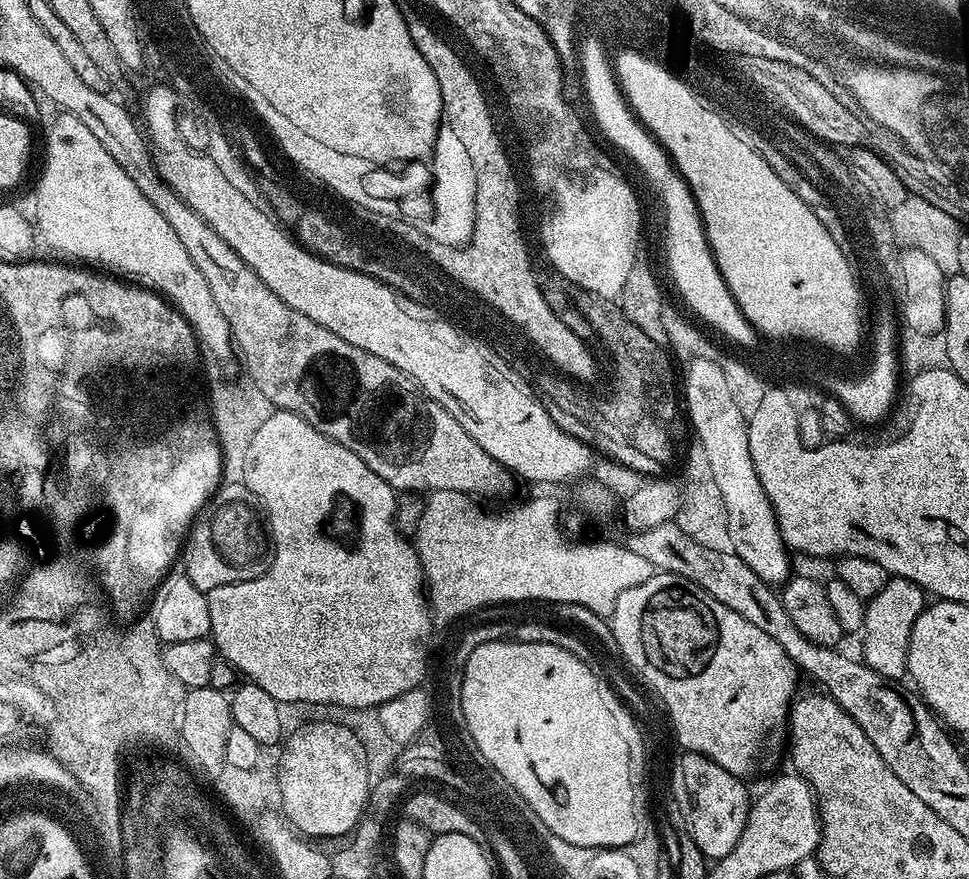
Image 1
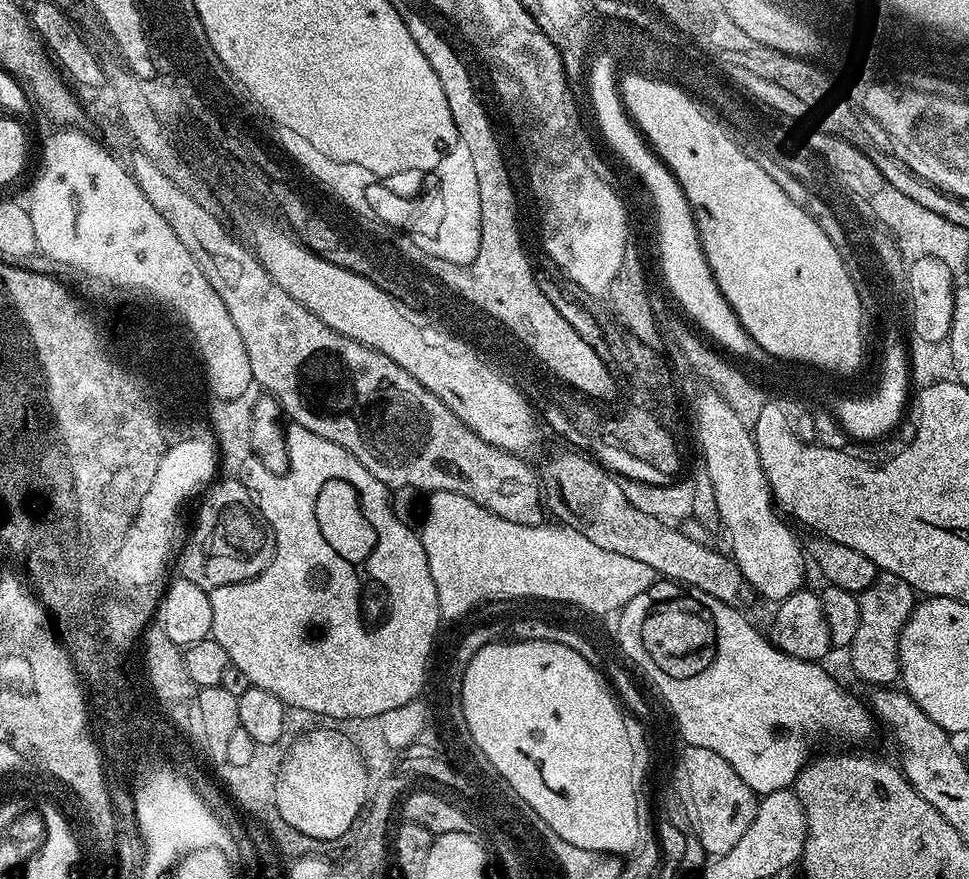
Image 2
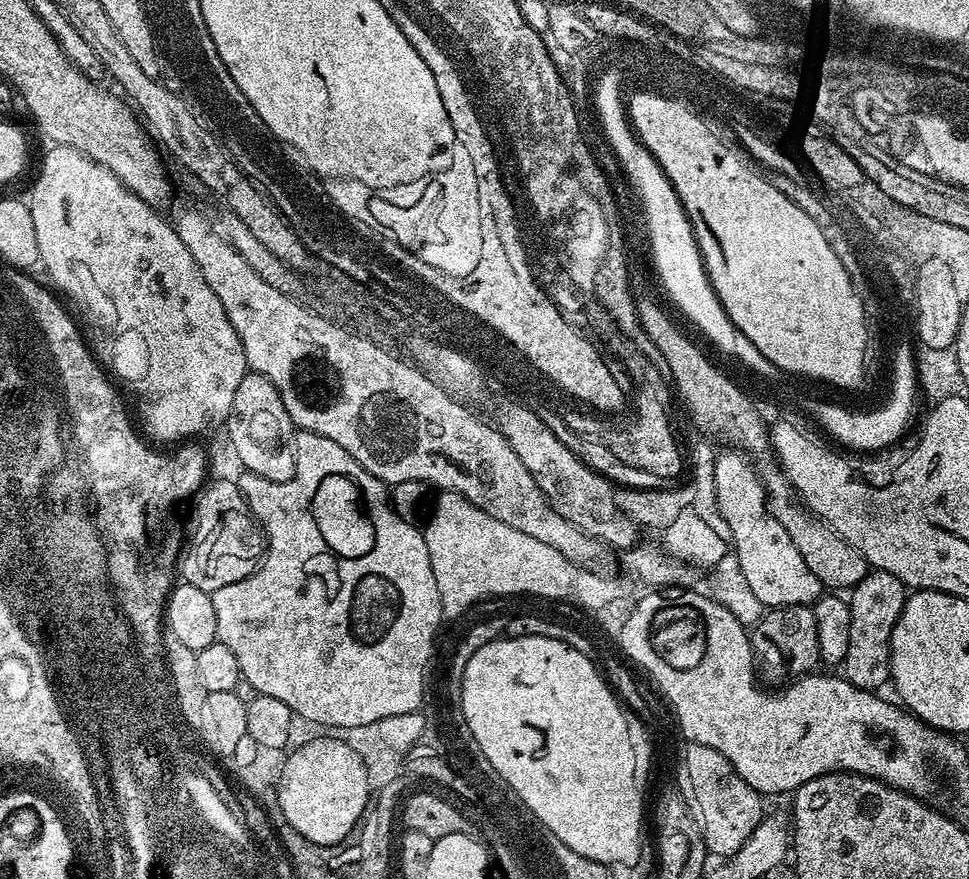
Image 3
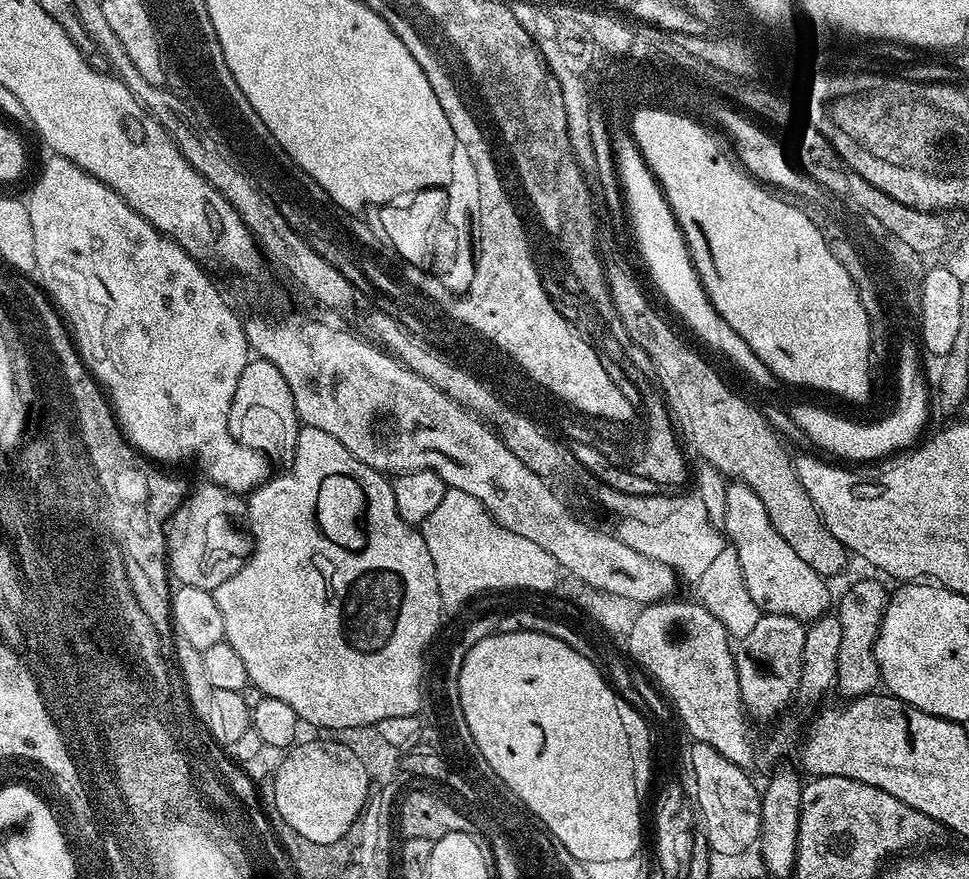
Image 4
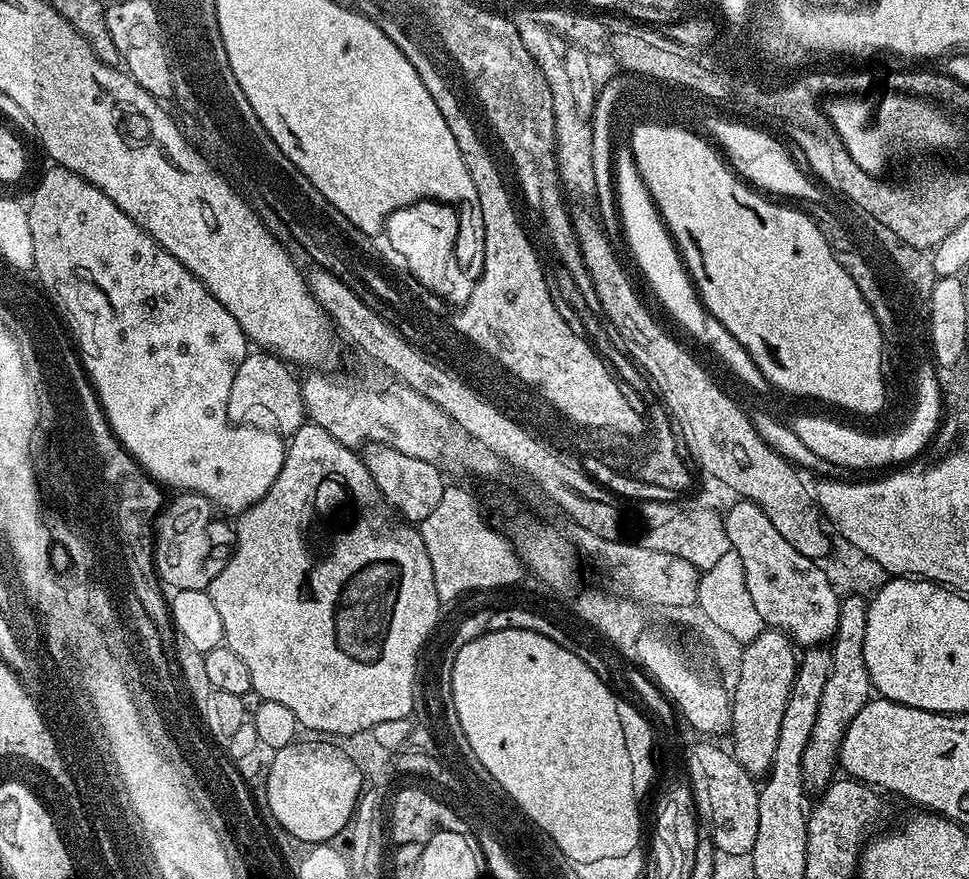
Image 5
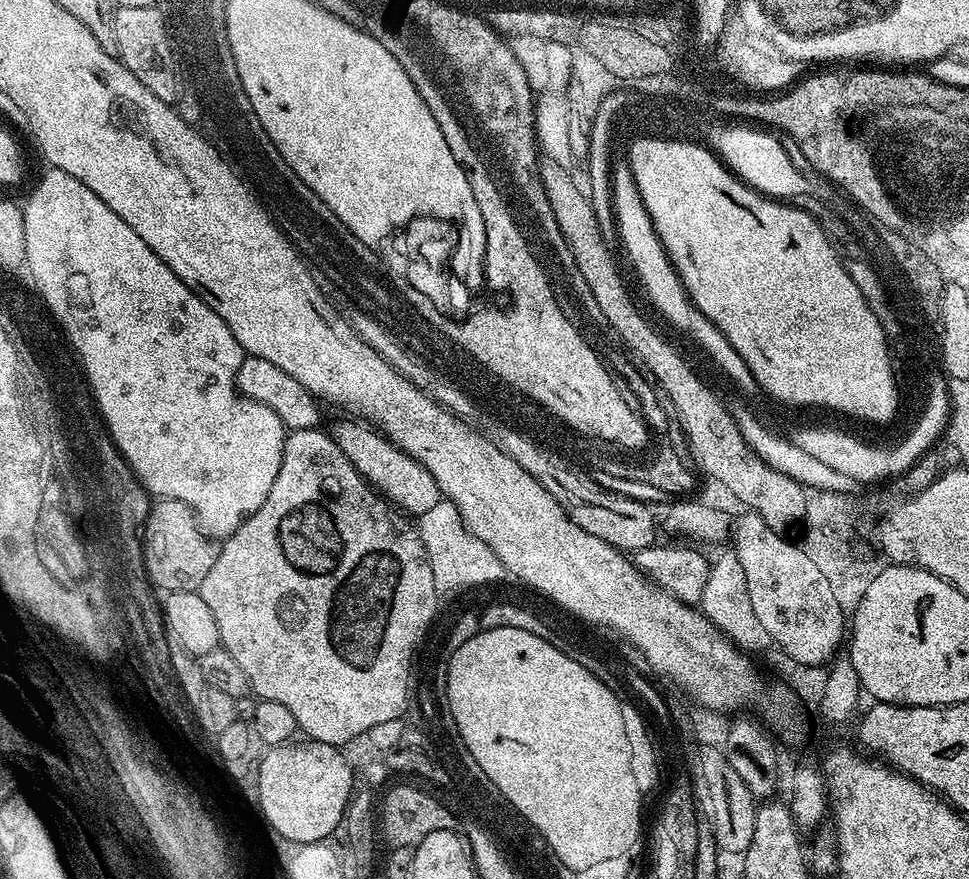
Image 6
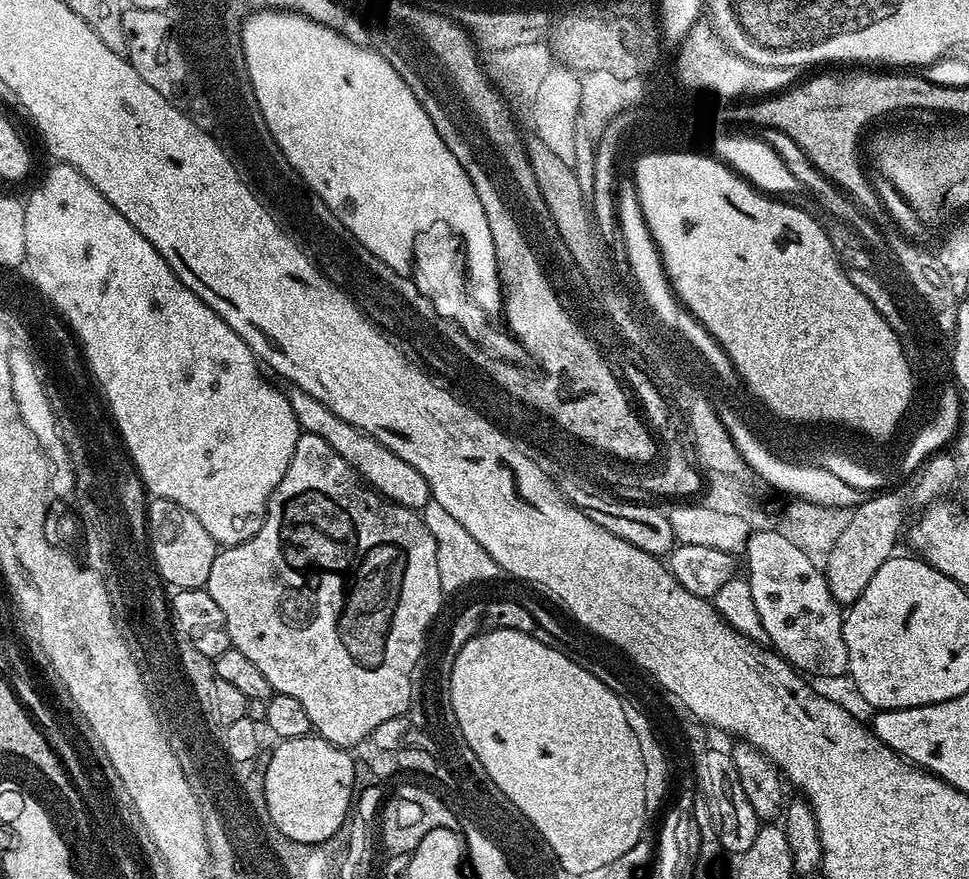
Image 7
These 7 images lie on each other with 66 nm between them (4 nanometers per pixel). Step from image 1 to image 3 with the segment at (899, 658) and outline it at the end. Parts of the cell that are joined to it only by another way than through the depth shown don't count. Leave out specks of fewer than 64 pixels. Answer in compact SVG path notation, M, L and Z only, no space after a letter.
M881 568L867 572L862 582L850 589L847 597L850 606L850 646L846 646L842 675L856 688L880 690L883 684L889 683L888 647L905 599L906 585Z

